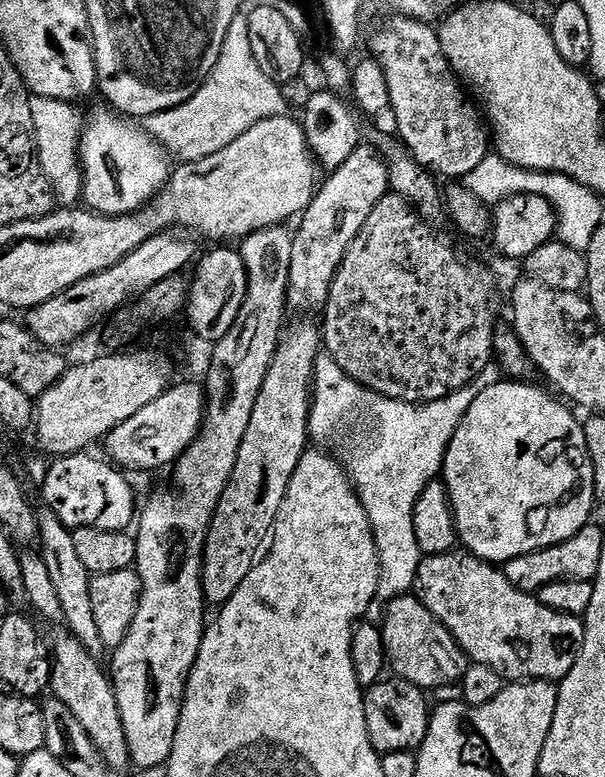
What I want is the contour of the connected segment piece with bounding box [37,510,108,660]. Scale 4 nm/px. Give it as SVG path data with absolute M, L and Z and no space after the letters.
M41 511L37 515L38 540L40 545L42 544L40 555L48 568L48 572L50 572L50 579L56 587L58 597L60 597L65 625L69 626L69 633L82 642L92 657L99 660L103 659L107 655L108 649L102 642L94 619L89 588L92 576L76 554L71 529L66 526L64 520L55 511L47 511L44 513Z

